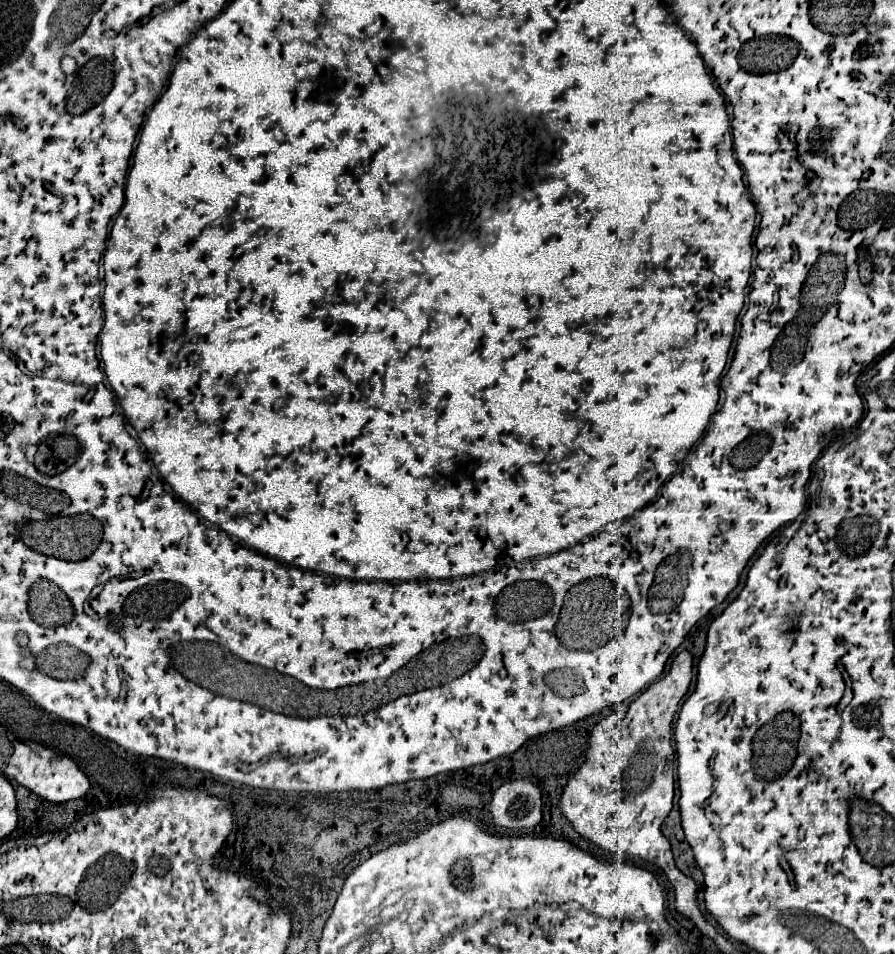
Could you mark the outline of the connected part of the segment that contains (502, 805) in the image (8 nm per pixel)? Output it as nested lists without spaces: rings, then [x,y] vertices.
[[[514,779],[498,787],[490,801],[498,827],[530,829],[542,821],[542,791],[530,779]]]

